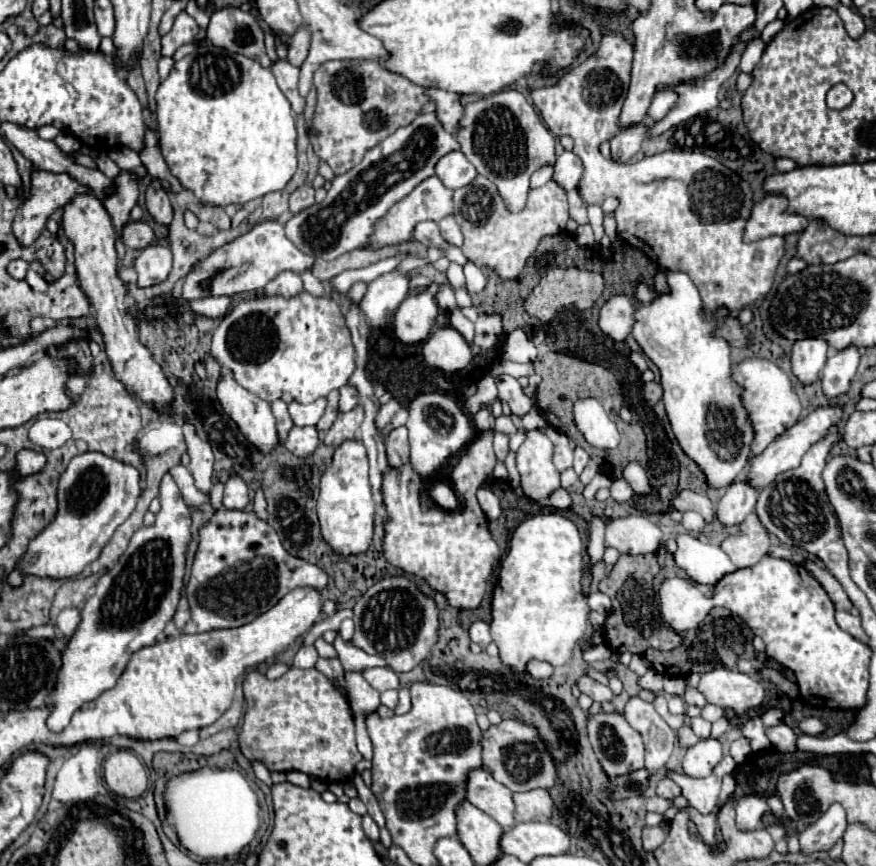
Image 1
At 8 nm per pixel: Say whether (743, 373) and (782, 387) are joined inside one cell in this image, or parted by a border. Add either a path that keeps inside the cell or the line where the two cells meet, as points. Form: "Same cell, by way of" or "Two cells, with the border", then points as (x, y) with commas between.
Same cell, by way of (763, 379)

